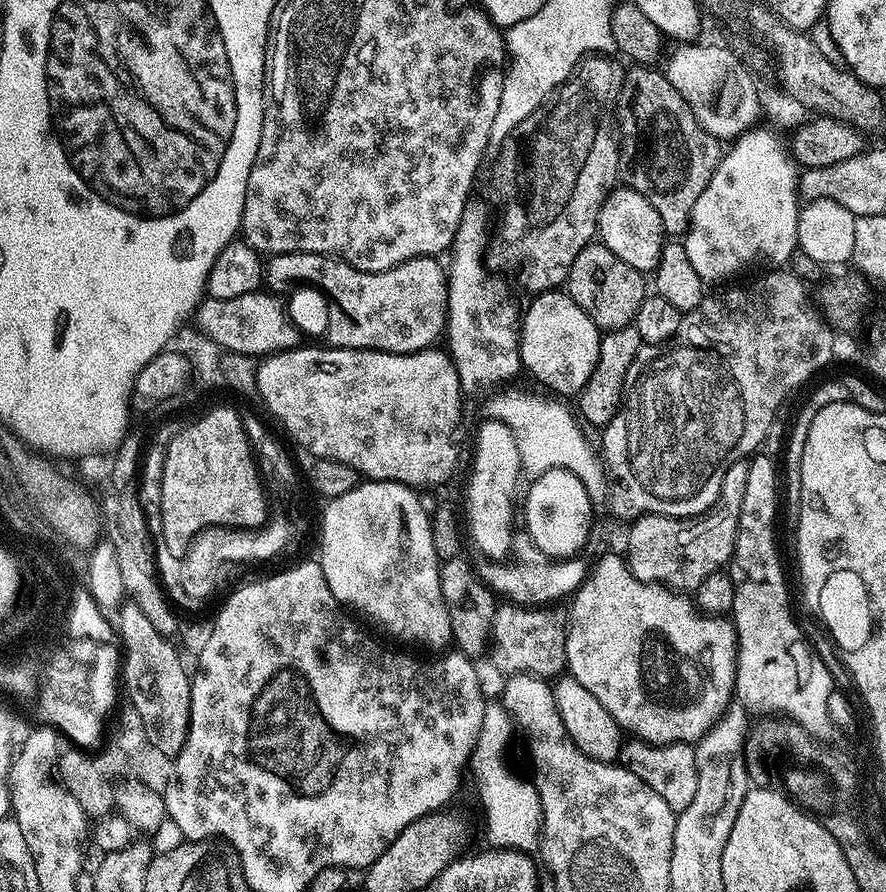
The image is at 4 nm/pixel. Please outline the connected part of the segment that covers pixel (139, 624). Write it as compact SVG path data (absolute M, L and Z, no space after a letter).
M133 602L121 603L120 617L114 620L114 628L120 631L119 647L122 649L122 658L128 662L128 688L132 688L132 698L146 722L146 730L150 740L160 748L164 756L174 753L174 750L181 750L188 737L189 716L190 716L190 690L191 677L177 650L169 643L170 640L157 630L156 626L141 608Z

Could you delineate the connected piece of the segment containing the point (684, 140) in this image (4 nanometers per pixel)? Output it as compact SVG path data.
M648 66L636 70L632 101L628 113L622 116L622 176L637 197L652 203L664 221L665 233L676 238L685 231L694 202L710 186L710 178L720 164L722 144L698 124L685 98L674 90L663 71L651 72Z

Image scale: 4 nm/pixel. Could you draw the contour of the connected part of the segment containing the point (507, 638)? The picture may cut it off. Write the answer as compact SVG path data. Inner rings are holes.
M504 602L497 607L492 619L492 632L490 635L490 656L492 652L492 664L500 672L505 672L505 677L516 676L520 673L528 673L534 677L556 678L566 668L566 616L562 611L555 612L552 606L525 606Z

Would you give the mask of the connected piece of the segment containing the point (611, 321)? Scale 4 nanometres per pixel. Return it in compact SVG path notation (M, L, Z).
M593 242L588 244L582 250L578 250L578 258L574 258L574 266L570 266L570 274L566 281L566 291L574 302L583 312L596 323L596 327L601 330L611 330L614 328L624 328L633 323L635 316L638 314L639 307L646 297L644 290L645 273L634 270L630 262L622 262L618 254L614 254L602 242Z

